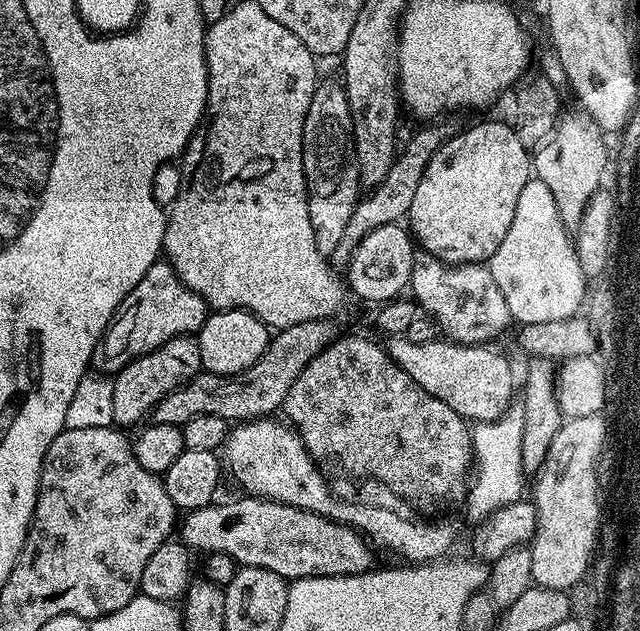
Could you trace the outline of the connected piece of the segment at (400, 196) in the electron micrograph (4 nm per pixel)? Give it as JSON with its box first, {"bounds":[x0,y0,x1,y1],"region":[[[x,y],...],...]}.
{"bounds":[342,129,445,251],"region":[[[425,129],[408,139],[407,146],[404,149],[402,146],[401,152],[389,167],[383,182],[374,186],[370,190],[371,197],[364,196],[356,204],[353,215],[349,215],[349,223],[345,223],[342,244],[354,251],[363,237],[369,235],[377,227],[394,225],[406,218],[409,207],[413,203],[413,194],[417,192],[417,183],[421,183],[421,175],[425,175],[425,167],[429,163],[429,159],[433,159],[433,155],[444,140],[445,133],[439,129]]]}

